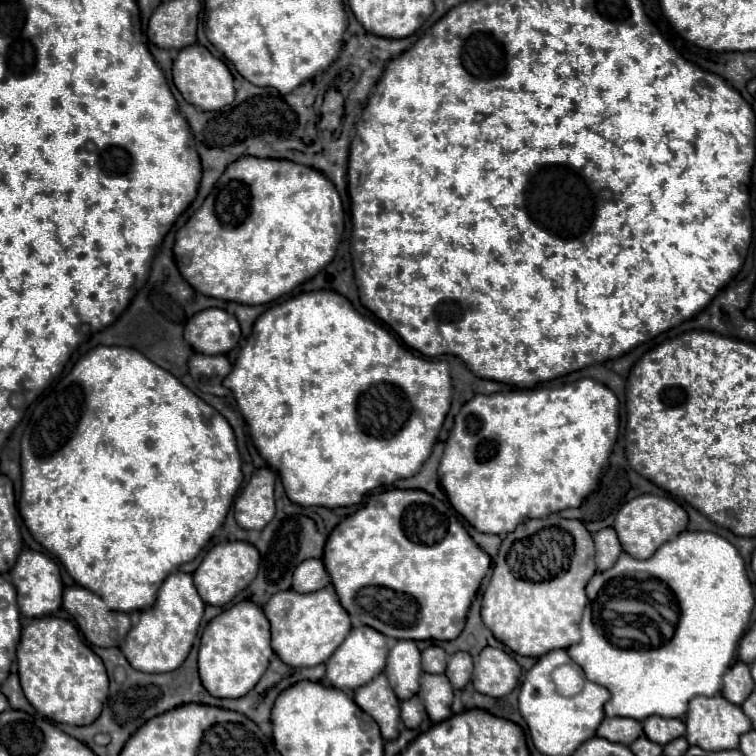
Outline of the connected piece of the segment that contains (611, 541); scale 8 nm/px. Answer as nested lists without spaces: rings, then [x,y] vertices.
[[[607,527],[607,529],[601,529],[593,535],[595,539],[595,563],[597,563],[597,571],[605,571],[609,569],[617,557],[621,555],[621,545],[619,545],[619,539],[617,539],[617,533],[613,527]]]

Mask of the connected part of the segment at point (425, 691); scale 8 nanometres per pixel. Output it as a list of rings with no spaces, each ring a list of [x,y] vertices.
[[[423,673],[421,675],[421,691],[419,697],[425,703],[427,715],[433,723],[445,721],[451,715],[451,703],[453,703],[453,687],[449,685],[449,679],[445,675],[433,675]]]

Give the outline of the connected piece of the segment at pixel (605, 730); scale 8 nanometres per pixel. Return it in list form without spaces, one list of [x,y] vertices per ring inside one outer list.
[[[605,717],[597,729],[597,737],[623,745],[631,745],[641,735],[643,735],[641,723],[629,717]]]

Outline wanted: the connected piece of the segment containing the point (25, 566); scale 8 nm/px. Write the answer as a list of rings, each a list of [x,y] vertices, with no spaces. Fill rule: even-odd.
[[[23,549],[15,567],[11,569],[11,583],[17,589],[17,603],[25,617],[41,617],[57,611],[61,607],[61,595],[63,595],[63,583],[59,567],[53,559],[39,551]]]

